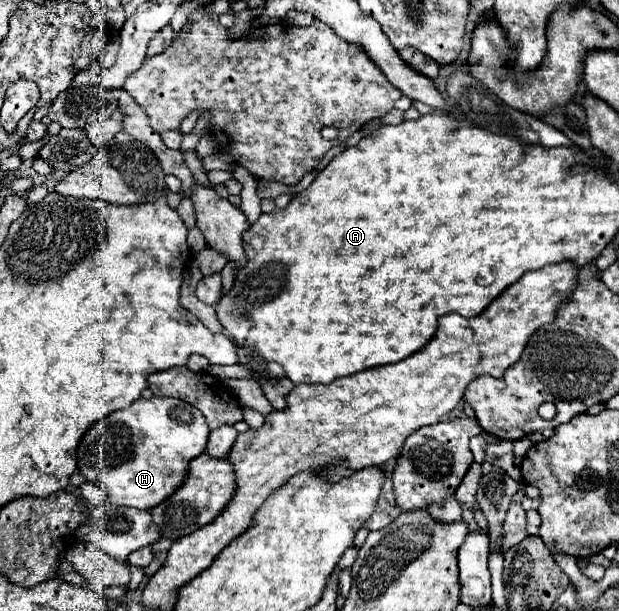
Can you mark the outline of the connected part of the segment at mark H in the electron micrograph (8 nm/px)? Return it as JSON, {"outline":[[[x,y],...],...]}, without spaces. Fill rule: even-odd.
{"outline":[[[169,397],[137,399],[129,409],[111,413],[85,433],[77,469],[87,481],[105,487],[113,505],[151,509],[181,485],[187,463],[205,451],[207,437],[209,427],[197,407]]]}

